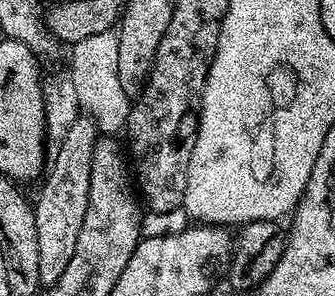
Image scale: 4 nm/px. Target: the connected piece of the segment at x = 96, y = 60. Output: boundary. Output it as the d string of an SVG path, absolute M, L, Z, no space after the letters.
M114 30L88 36L73 43L68 69L72 85L76 87L76 100L80 100L82 110L98 123L101 133L114 136L125 127L126 117L130 115L131 95L120 88L118 79L118 36Z

